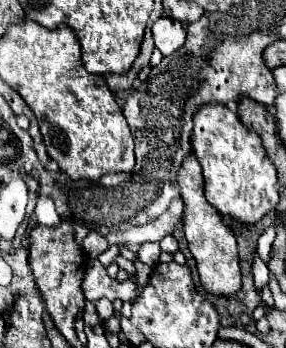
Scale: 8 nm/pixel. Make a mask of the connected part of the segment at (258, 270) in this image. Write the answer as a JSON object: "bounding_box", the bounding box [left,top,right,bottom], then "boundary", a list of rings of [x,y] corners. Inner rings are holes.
{"bounding_box":[251,251,269,295],"boundary":[[[257,251],[253,253],[253,263],[251,263],[251,269],[253,269],[253,281],[255,281],[257,295],[261,295],[263,285],[267,285],[267,281],[269,281],[269,269],[267,269],[267,265],[263,263],[263,259],[259,257],[259,253],[257,253]]]}

